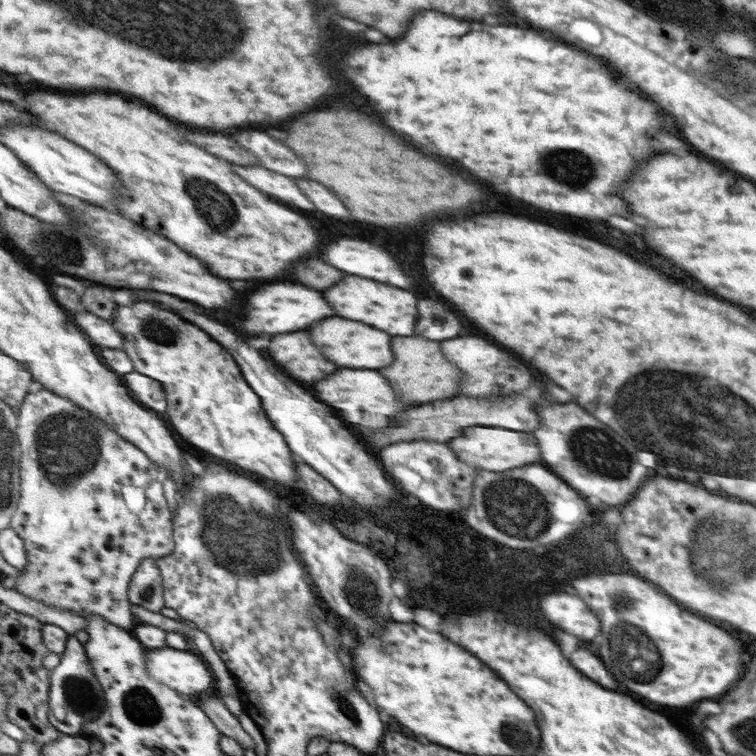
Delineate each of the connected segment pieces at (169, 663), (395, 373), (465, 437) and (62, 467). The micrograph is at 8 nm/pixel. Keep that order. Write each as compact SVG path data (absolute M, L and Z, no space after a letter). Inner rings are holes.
M164 648L150 650L148 660L150 675L179 694L197 697L198 692L210 693L215 677L200 656L184 652L184 649Z
M394 338L394 354L398 354L398 362L394 362L394 366L382 368L382 374L390 378L402 402L418 406L458 395L462 371L454 366L453 362L448 362L446 356L442 356L440 342L424 340L424 338ZM400 358L402 358L402 364L400 364Z
M474 426L465 429L461 437L452 438L448 443L462 461L474 465L476 470L506 472L528 464L542 464L540 443L531 433L502 427Z
M44 388L37 393L27 395L25 404L19 408L21 414L20 430L18 430L18 438L22 443L24 452L24 460L22 460L22 478L24 478L24 488L21 490L21 500L18 510L15 511L12 525L16 528L16 532L26 541L30 564L26 570L20 570L20 574L16 578L15 588L18 591L41 601L46 601L48 605L56 605L62 609L72 610L80 613L82 616L92 613L102 615L108 621L121 626L129 631L134 631L136 624L136 615L133 610L133 602L131 601L132 584L134 575L141 568L142 562L146 558L163 559L165 556L171 555L177 549L175 516L172 514L170 502L164 494L164 482L160 480L160 465L145 450L124 438L117 430L112 429L106 420L98 417L90 410L84 409L74 402L72 399L64 398L61 394Z

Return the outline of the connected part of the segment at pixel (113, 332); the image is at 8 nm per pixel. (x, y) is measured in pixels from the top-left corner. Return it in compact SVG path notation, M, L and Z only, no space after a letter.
M82 312L78 314L78 322L82 322L82 328L94 338L94 342L108 346L112 349L125 350L126 338L122 332L114 325L114 320L105 319L92 312Z

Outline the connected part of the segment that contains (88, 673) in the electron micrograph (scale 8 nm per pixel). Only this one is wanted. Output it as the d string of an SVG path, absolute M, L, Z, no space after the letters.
M79 634L71 635L62 662L54 669L51 717L55 725L66 735L83 735L84 723L93 722L103 715L106 704L104 688L97 680L84 641Z

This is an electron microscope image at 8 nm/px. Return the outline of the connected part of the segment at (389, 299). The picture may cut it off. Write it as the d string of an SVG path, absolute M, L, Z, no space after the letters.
M344 276L342 282L328 288L326 294L330 294L330 304L342 318L350 320L362 320L370 326L378 326L380 330L386 330L394 336L412 336L416 330L418 310L416 310L416 296L408 290L400 290L388 284L380 284L374 280L358 278L358 276Z

